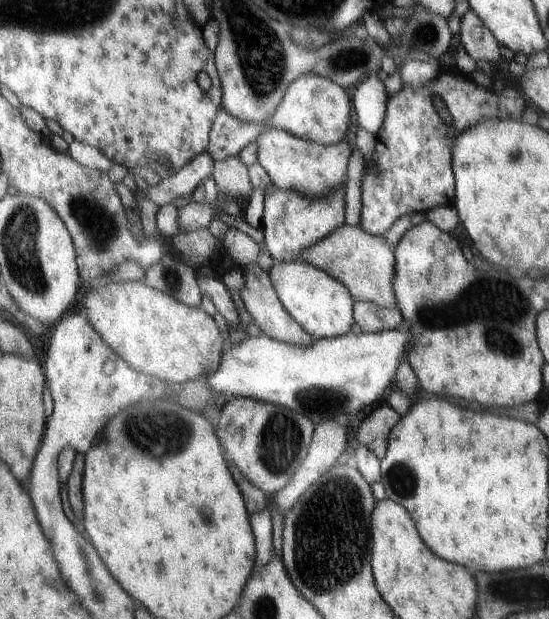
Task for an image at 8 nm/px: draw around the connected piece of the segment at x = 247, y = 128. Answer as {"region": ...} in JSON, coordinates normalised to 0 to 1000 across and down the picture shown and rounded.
{"region":[[[404,174],[384,215],[383,250],[395,262],[434,254],[450,234],[477,221],[472,210],[475,202],[441,195]]]}

